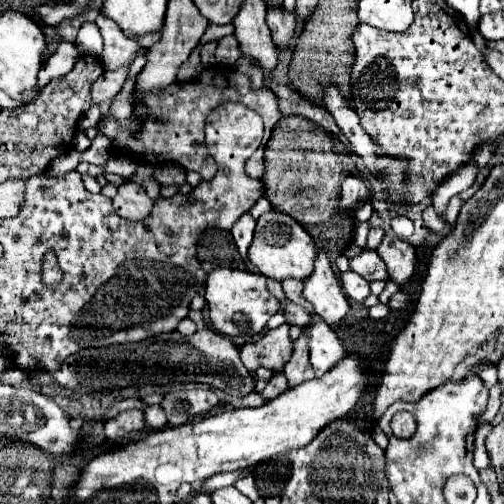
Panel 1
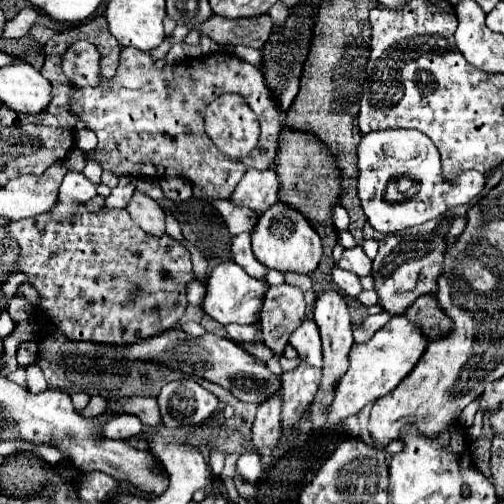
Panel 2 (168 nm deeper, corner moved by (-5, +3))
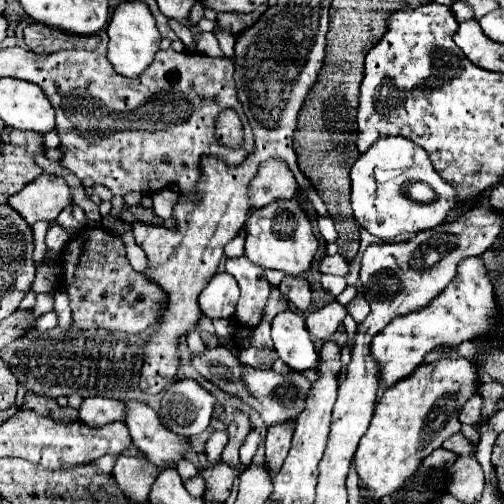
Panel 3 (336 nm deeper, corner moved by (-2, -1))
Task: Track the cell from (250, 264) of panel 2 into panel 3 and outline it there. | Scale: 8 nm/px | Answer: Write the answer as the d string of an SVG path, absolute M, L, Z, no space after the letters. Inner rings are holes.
M240 256L226 260L226 272L236 278L242 292L236 306L236 322L252 328L258 326L272 292L272 286L264 276L264 268L258 268L246 256Z

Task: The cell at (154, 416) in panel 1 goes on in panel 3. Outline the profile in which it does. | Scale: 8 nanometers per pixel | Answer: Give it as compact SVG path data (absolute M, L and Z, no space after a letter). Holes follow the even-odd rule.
M90 396L90 398L84 398L78 412L84 424L104 426L116 420L124 420L124 402L102 398L102 396Z

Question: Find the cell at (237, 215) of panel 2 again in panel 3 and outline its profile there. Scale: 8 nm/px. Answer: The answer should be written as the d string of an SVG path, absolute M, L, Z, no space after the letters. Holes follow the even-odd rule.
M242 228L240 234L238 234L238 236L236 236L236 238L234 238L226 248L224 248L224 250L226 250L224 254L226 254L228 258L242 256L242 254L244 254L244 240L246 240L246 232L244 232L244 228Z

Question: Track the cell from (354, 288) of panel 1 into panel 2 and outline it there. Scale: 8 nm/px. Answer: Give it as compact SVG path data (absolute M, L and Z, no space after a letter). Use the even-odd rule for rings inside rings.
M337 266L333 268L331 278L333 278L333 282L337 284L337 288L339 288L345 296L355 298L355 296L363 290L361 284L359 284L359 276L355 276L355 274L347 272L347 270L341 270L341 268L337 268Z

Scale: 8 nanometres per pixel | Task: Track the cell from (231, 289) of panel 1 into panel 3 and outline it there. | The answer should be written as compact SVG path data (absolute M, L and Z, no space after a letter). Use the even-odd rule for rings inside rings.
M216 274L210 284L200 292L198 304L208 318L234 318L236 302L240 298L240 288L232 274Z

